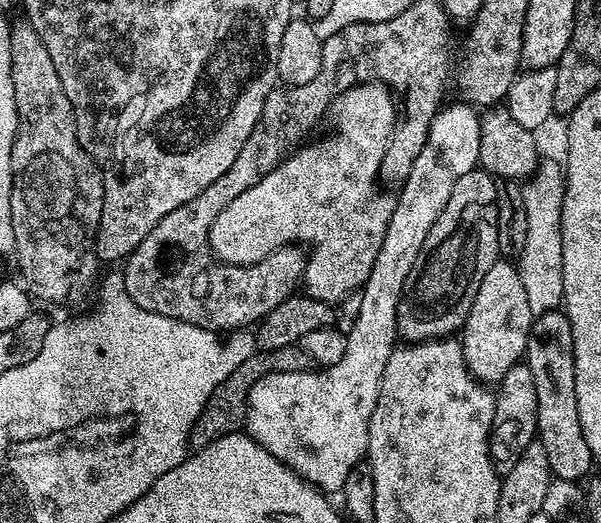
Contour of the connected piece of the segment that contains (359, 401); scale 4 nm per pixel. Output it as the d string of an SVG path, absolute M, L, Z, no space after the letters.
M457 99L454 105L442 104L438 109L435 119L429 124L427 143L423 143L423 151L419 151L419 159L415 159L415 167L411 167L411 175L407 175L407 179L399 186L387 235L379 247L379 255L375 259L371 275L360 288L363 305L359 317L347 329L347 355L343 355L339 363L326 365L316 371L268 373L263 375L263 379L259 379L259 383L255 383L255 387L251 387L244 432L267 451L271 451L275 459L291 467L308 485L315 486L326 495L340 494L343 483L347 483L347 471L366 460L369 451L369 424L375 411L375 403L379 399L383 367L387 367L387 359L391 359L399 341L397 312L405 280L407 275L411 275L415 259L419 259L419 251L423 247L423 239L427 239L427 231L435 227L435 219L439 219L443 207L447 207L447 199L451 199L451 190L455 188L455 183L459 183L459 179L463 179L467 171L478 168L480 134L481 119L478 110L464 100Z

